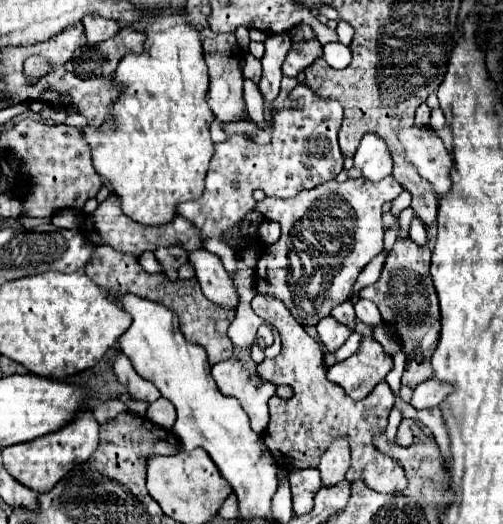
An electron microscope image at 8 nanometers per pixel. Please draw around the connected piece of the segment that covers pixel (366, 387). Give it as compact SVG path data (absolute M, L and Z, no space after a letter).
M365 337L357 355L329 367L327 379L343 385L347 395L359 401L365 399L377 383L385 381L385 375L391 369L393 369L391 355L387 355L375 339Z

